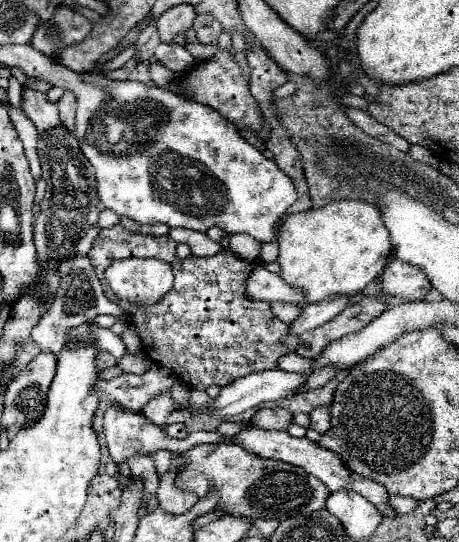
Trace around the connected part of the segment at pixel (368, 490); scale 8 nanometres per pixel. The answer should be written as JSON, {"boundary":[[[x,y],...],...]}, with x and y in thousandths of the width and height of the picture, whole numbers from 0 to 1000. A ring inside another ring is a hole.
{"boundary":[[[540,786],[540,790],[523,793],[523,801],[514,801],[505,815],[514,823],[540,830],[545,838],[562,838],[566,845],[597,845],[597,849],[614,849],[614,852],[627,852],[627,856],[641,856],[641,860],[662,863],[671,875],[680,875],[693,886],[702,886],[706,897],[719,908],[732,908],[732,904],[771,904],[780,911],[789,911],[793,919],[802,919],[837,952],[858,952],[858,945],[845,934],[845,908],[841,908],[841,900],[832,893],[819,893],[819,889],[810,889],[802,882],[776,878],[771,871],[763,871],[741,852],[741,841],[736,838],[723,838],[719,830],[697,827],[693,819],[684,819],[671,808],[641,808],[623,793],[566,793],[566,790]]]}

